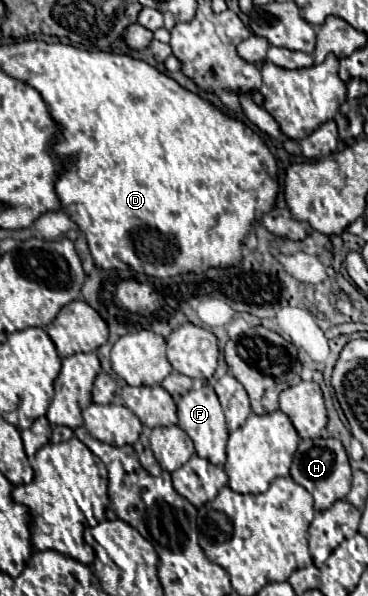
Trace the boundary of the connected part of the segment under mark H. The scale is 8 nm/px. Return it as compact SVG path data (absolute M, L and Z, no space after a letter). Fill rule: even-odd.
M318 437L318 439L302 441L296 455L294 455L290 475L298 485L302 485L314 497L316 511L328 509L334 501L344 499L350 491L350 481L352 481L350 463L348 463L348 455L344 451L344 445L334 437L328 437L328 439Z

